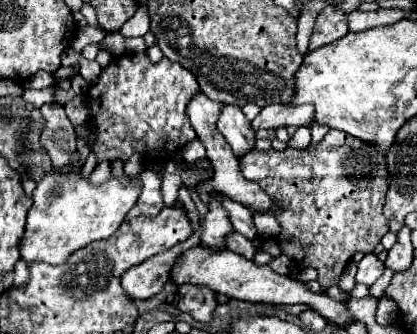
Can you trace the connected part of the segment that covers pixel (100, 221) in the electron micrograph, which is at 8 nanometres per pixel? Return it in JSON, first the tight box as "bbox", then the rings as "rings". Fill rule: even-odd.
{"bbox":[21,151,141,265],"rings":[[[79,151],[73,153],[65,167],[45,173],[33,191],[33,207],[27,215],[27,229],[21,241],[21,259],[27,263],[43,261],[61,265],[75,249],[81,249],[95,239],[111,237],[141,195],[139,177],[131,177],[129,183],[111,177],[103,185],[91,185],[81,177],[81,167],[73,171],[75,161],[79,161]]]}

